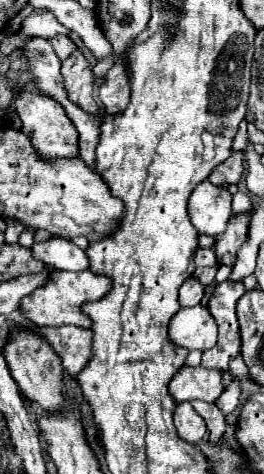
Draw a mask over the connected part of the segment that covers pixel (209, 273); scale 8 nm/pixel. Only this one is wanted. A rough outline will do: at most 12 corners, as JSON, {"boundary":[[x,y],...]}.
{"boundary":[[220,263],[212,267],[196,269],[198,275],[204,285],[214,283],[216,271]]}

